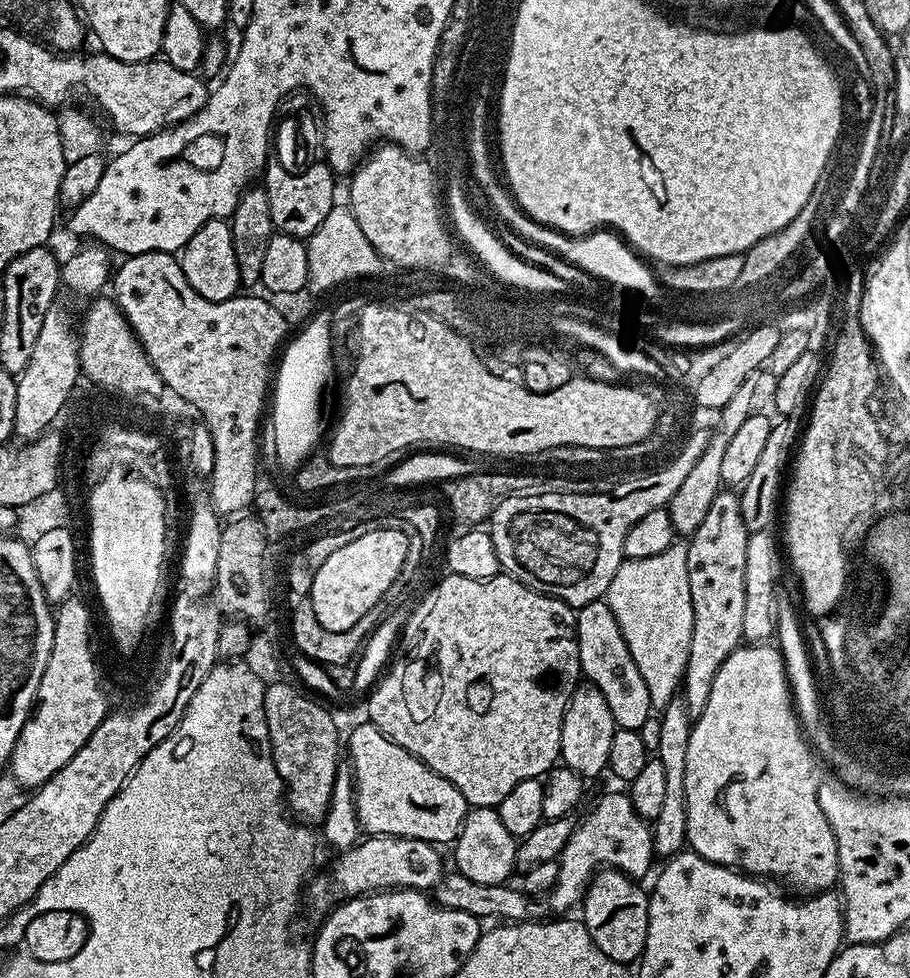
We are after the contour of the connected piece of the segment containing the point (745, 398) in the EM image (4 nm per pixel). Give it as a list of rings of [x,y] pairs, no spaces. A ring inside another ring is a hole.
[[[752,372],[749,377],[739,386],[737,393],[730,398],[730,402],[719,411],[720,420],[716,426],[716,430],[709,435],[706,450],[699,456],[698,462],[695,463],[694,469],[690,470],[690,474],[686,476],[682,486],[678,488],[678,493],[668,505],[671,514],[671,522],[674,525],[677,535],[691,536],[696,532],[698,526],[702,524],[706,513],[710,510],[710,504],[721,491],[721,468],[723,453],[726,450],[726,445],[734,438],[734,433],[742,426],[746,418],[750,416],[754,410],[754,398],[756,396],[757,373]]]

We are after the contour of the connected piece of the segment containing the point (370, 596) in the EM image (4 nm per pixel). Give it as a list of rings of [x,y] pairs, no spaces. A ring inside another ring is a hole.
[[[385,526],[334,550],[334,554],[318,566],[318,574],[314,574],[310,599],[318,622],[322,622],[326,630],[350,630],[350,626],[354,626],[354,622],[358,622],[358,618],[362,618],[398,578],[408,550],[406,534]]]

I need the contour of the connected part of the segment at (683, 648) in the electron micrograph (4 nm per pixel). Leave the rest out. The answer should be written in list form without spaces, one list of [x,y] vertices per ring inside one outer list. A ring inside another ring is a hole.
[[[674,542],[654,558],[625,559],[614,582],[610,582],[606,602],[618,618],[618,630],[626,638],[630,658],[650,690],[653,709],[662,710],[677,695],[690,654],[690,634],[694,634],[694,602],[690,602],[688,550]]]

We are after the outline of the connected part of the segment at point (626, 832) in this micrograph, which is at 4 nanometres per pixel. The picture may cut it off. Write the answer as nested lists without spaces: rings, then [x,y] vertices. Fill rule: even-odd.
[[[623,791],[608,792],[588,813],[584,821],[577,823],[572,829],[572,837],[566,842],[566,846],[560,852],[559,865],[560,873],[556,884],[546,893],[548,908],[552,914],[568,914],[572,907],[583,901],[584,893],[588,891],[588,884],[592,881],[593,875],[606,868],[614,868],[618,872],[625,872],[627,876],[641,878],[652,868],[654,853],[652,851],[652,830],[649,821],[642,819],[634,810],[632,800]]]

